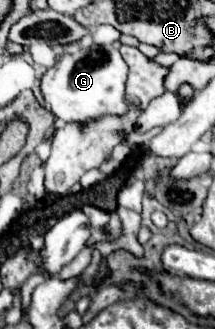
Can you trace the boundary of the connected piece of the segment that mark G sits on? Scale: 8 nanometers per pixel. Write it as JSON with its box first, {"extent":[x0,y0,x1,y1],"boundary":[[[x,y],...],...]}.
{"extent":[42,47,128,123],"boundary":[[[96,47],[64,55],[52,69],[42,77],[42,93],[50,103],[52,113],[64,123],[88,123],[104,115],[126,115],[126,75],[128,65],[124,63],[116,47]]]}

